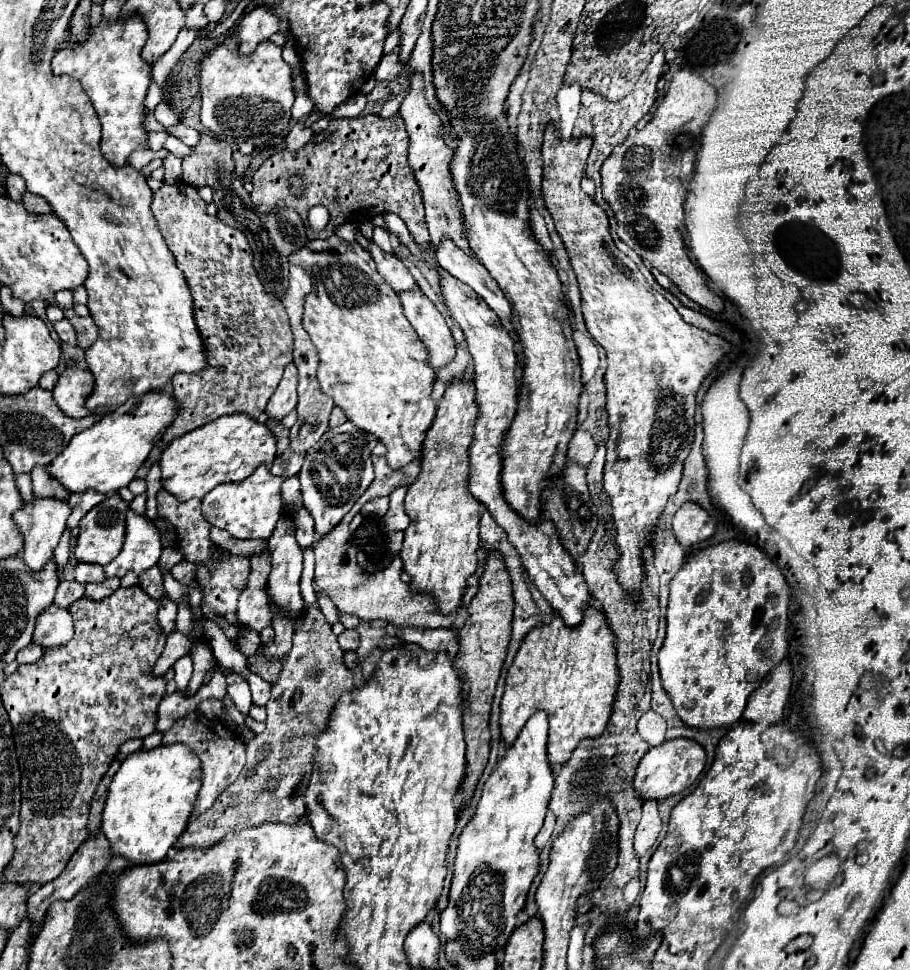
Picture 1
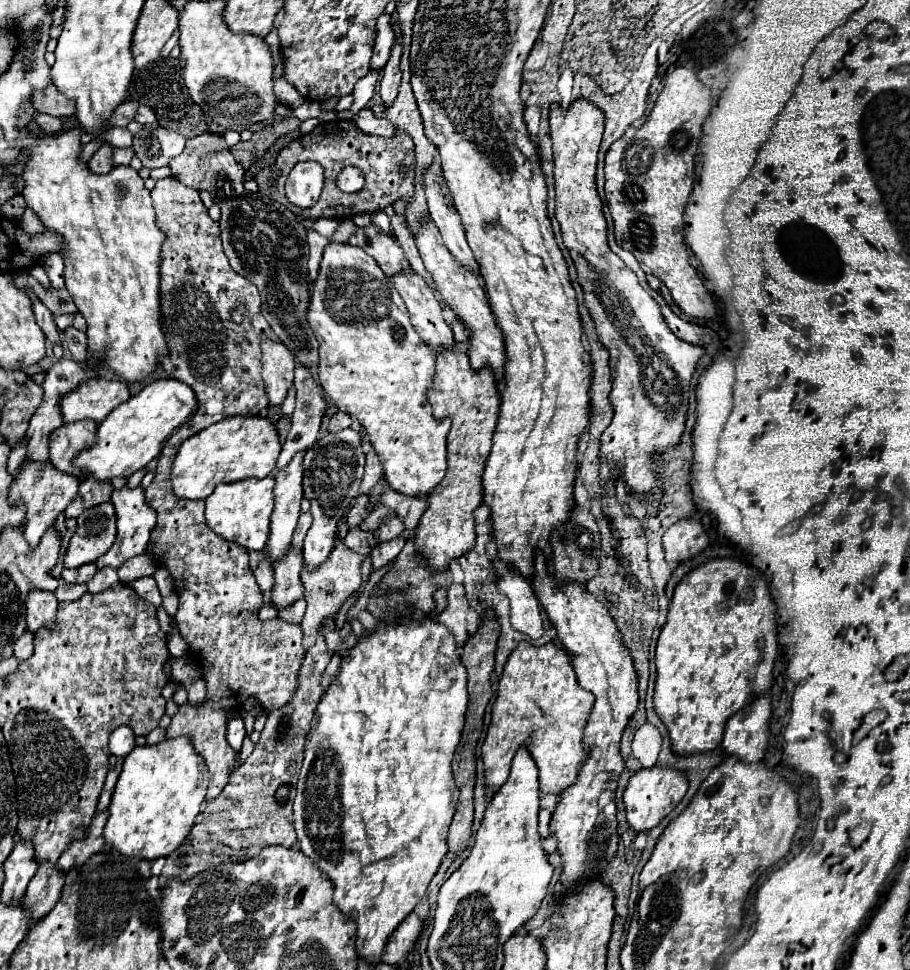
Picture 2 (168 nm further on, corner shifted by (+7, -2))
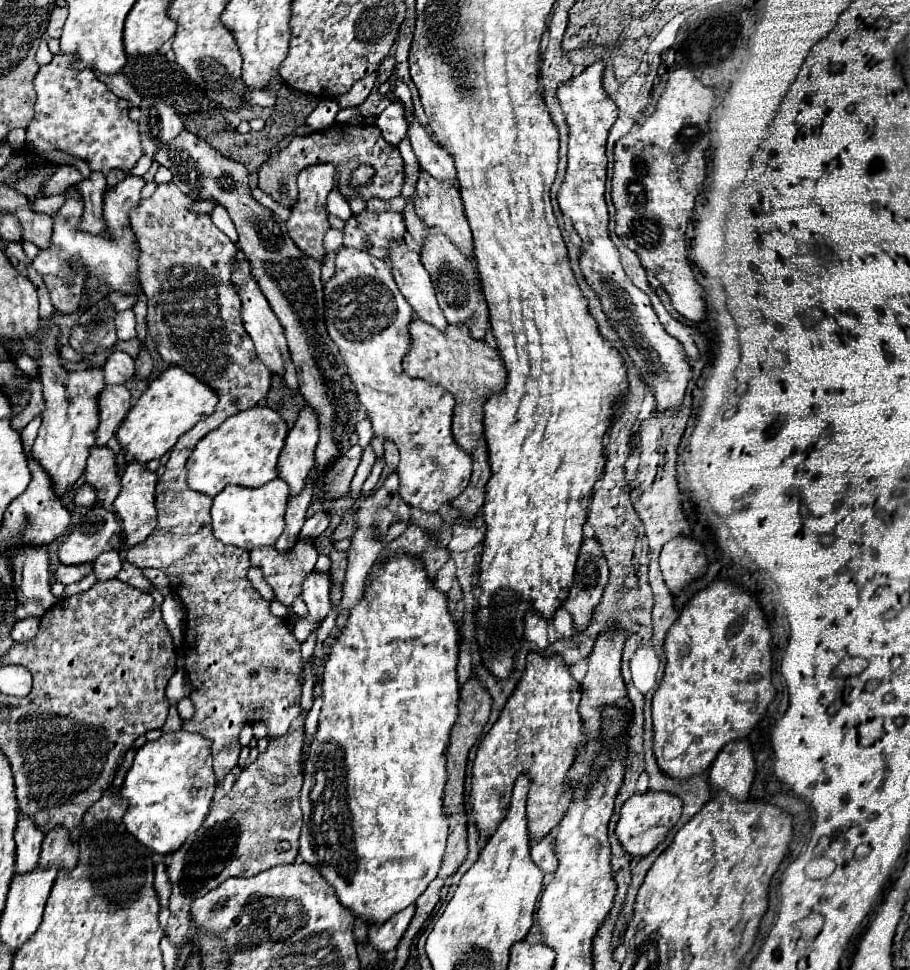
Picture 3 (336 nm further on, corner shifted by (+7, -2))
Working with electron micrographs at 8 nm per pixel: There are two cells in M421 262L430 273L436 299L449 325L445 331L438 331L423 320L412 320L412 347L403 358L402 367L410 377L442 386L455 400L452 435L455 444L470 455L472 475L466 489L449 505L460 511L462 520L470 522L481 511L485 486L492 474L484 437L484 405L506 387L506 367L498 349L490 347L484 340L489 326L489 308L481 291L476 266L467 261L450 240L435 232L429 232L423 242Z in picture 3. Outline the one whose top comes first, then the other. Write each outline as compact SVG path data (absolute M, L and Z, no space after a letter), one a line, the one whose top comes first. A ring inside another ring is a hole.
M429 232L421 248L421 262L430 273L436 299L449 324L466 326L470 335L484 339L489 326L489 308L481 291L476 266L467 261L441 233Z
M416 318L411 323L411 339L412 347L402 362L406 374L442 386L455 400L452 435L455 444L470 455L472 475L466 489L449 505L460 511L462 520L470 522L481 511L485 486L492 474L488 444L484 437L484 405L506 387L506 367L498 349L490 347L484 339L474 338L466 326L449 324L445 331L438 331L431 324Z

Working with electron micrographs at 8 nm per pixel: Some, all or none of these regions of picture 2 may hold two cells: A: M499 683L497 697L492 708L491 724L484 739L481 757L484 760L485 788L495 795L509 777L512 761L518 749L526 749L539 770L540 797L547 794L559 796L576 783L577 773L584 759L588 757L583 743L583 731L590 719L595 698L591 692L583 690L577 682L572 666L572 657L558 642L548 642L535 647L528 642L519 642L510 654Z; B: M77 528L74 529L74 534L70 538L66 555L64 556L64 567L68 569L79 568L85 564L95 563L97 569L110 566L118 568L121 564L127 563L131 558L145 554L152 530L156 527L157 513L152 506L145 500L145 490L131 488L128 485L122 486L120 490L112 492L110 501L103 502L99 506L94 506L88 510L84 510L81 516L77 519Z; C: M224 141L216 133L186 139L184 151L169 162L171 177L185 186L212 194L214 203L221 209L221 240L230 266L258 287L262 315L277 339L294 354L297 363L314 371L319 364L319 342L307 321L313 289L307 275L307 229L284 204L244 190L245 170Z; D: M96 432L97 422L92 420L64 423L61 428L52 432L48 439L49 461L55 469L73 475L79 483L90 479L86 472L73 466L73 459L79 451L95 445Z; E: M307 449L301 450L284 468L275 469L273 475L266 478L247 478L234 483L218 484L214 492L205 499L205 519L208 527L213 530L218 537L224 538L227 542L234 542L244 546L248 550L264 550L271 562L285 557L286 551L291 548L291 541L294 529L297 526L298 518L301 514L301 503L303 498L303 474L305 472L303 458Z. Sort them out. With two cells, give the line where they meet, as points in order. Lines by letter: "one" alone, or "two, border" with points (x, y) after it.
A: one
B: two, border (110, 501), (116, 519), (115, 539), (110, 547), (94, 562)
C: one
D: one
E: two, border (273, 475), (274, 505), (270, 516), (269, 535), (263, 549)

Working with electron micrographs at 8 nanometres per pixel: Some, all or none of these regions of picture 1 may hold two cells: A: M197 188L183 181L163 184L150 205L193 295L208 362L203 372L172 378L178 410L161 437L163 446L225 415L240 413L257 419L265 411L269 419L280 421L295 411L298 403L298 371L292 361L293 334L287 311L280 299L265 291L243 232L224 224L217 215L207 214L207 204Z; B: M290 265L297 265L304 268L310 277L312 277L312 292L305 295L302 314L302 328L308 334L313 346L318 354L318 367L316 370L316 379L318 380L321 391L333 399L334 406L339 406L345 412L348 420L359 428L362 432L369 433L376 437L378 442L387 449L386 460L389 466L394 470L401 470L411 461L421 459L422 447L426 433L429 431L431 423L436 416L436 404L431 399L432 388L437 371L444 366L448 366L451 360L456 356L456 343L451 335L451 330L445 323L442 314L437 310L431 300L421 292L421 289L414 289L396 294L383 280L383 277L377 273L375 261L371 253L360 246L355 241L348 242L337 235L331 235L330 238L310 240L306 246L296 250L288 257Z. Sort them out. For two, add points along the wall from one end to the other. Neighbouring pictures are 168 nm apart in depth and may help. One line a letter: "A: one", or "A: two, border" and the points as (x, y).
A: two, border (291, 360), (284, 368), (274, 392), (266, 401), (265, 410)
B: two, border (399, 295), (406, 320), (424, 345), (427, 363), (436, 372)

